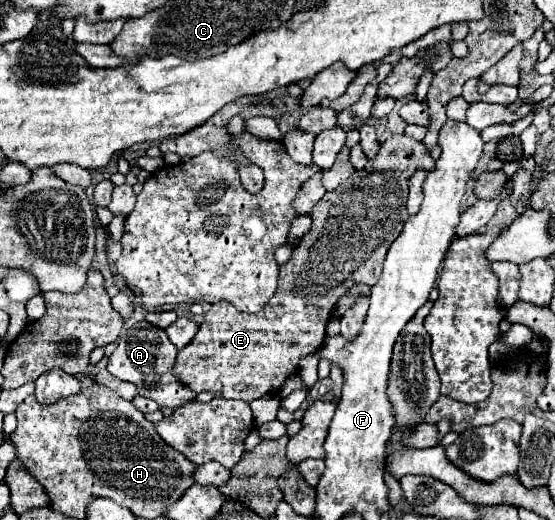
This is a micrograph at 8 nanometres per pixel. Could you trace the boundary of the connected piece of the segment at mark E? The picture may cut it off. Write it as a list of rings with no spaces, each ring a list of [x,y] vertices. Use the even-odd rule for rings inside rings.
[[[405,134],[391,136],[385,144],[381,144],[375,160],[367,162],[365,170],[357,170],[351,180],[343,182],[337,190],[327,192],[313,208],[313,228],[299,246],[293,250],[293,258],[281,268],[279,272],[279,288],[275,296],[269,300],[269,304],[255,312],[237,312],[231,304],[211,306],[211,310],[205,314],[205,322],[199,326],[199,332],[195,334],[193,342],[187,344],[183,350],[179,350],[173,376],[179,378],[181,384],[191,388],[193,392],[213,392],[221,398],[235,398],[251,402],[255,398],[273,396],[279,392],[283,382],[297,372],[297,364],[303,356],[313,354],[321,348],[325,340],[325,326],[331,318],[333,306],[337,300],[355,284],[367,284],[375,286],[385,254],[389,246],[395,242],[395,236],[403,230],[403,224],[407,220],[407,186],[409,178],[413,176],[415,168],[431,168],[433,160],[425,148],[423,142],[417,142]]]

